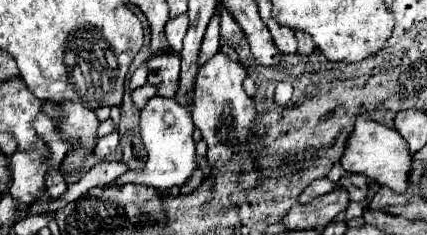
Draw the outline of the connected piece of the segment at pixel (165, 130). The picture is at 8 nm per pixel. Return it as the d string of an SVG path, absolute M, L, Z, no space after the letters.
M153 96L147 106L141 110L141 138L143 142L151 142L145 148L151 148L151 160L145 164L143 170L129 172L121 178L121 184L145 184L157 190L171 190L173 186L183 186L197 168L197 154L193 142L193 120L191 114L177 104L173 98Z

